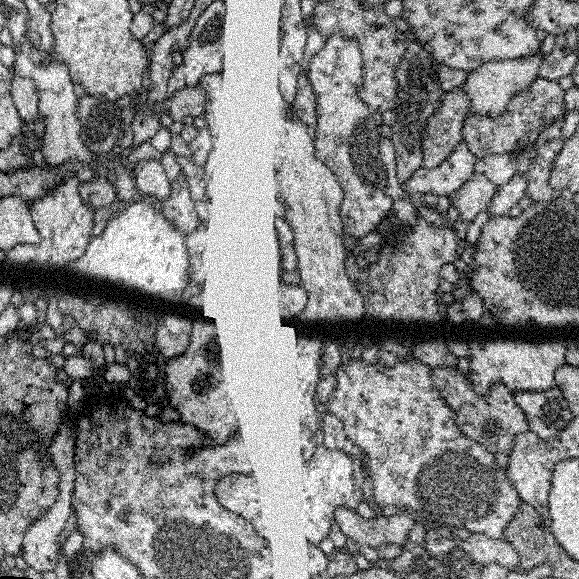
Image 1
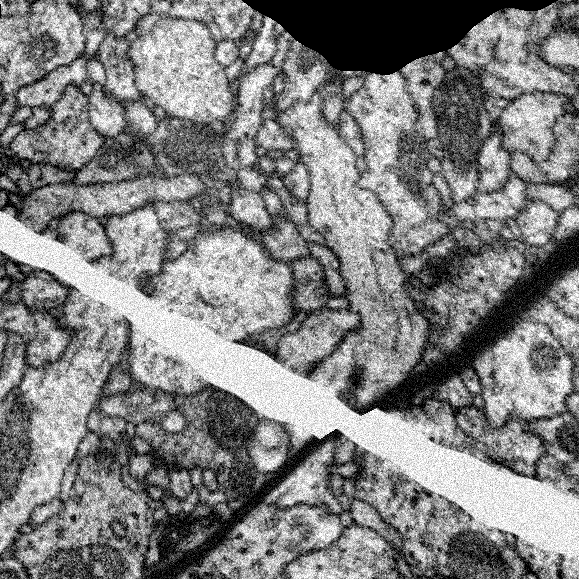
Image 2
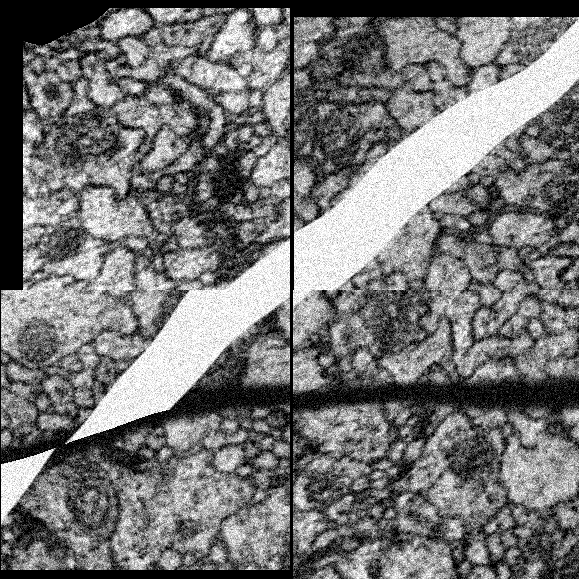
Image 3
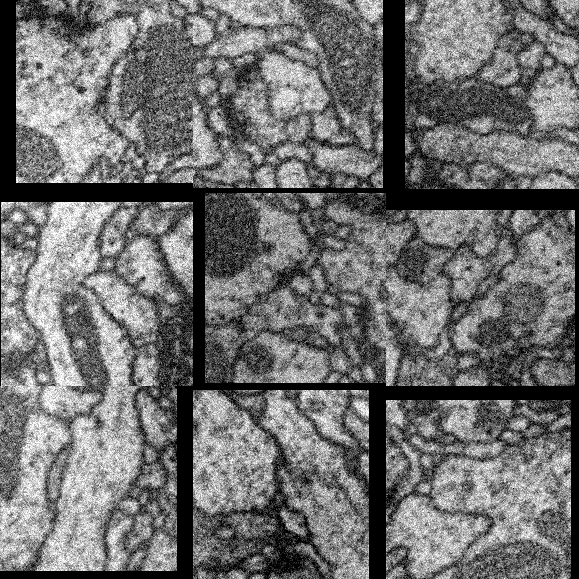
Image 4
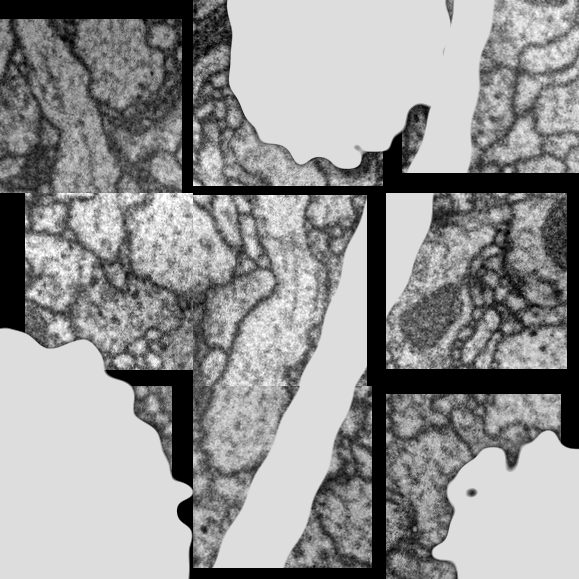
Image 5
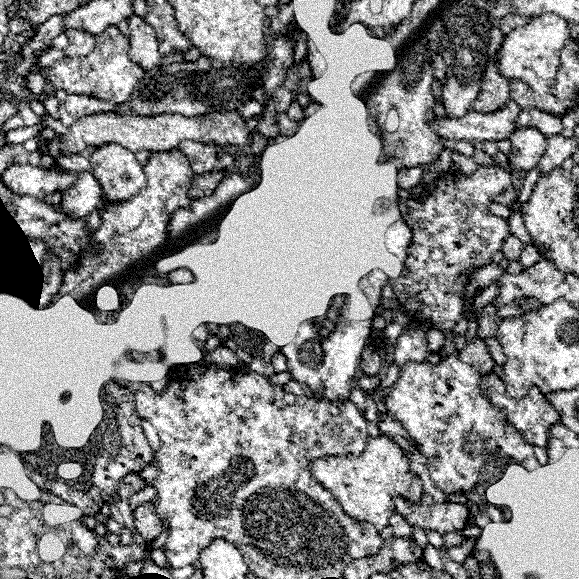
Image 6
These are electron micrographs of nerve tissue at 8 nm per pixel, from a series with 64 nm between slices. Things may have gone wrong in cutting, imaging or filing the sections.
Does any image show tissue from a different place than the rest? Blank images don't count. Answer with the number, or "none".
3

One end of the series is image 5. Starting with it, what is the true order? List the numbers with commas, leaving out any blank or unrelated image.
5, 1, 2, 6, 4

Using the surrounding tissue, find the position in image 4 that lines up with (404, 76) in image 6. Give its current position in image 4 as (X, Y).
(12, 499)

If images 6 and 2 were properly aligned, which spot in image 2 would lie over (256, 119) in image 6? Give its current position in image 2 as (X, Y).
(222, 177)

